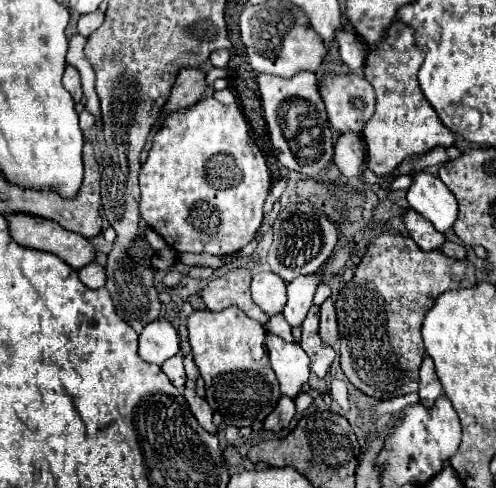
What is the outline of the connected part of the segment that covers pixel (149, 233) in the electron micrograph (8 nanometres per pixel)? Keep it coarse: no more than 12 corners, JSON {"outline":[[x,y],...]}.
{"outline":[[154,229],[144,231],[144,239],[154,251],[166,247],[164,241]]}

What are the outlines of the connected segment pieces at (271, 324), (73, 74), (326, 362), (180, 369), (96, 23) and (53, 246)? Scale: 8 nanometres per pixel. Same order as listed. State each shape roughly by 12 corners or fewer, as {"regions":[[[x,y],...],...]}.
{"regions":[[[280,313],[268,317],[266,331],[294,341],[286,319]],[[66,65],[64,87],[74,97],[82,99],[80,75],[72,65]],[[318,307],[302,323],[310,371],[326,377],[336,353],[318,335]],[[182,355],[164,361],[166,371],[174,387],[184,389],[186,373]],[[102,11],[78,19],[78,33],[88,37],[104,23]],[[24,211],[4,215],[18,245],[58,255],[74,269],[94,247],[56,221]]]}

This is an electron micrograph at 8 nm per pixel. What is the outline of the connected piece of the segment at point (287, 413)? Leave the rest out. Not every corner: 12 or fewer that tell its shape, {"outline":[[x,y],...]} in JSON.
{"outline":[[282,397],[264,419],[264,429],[278,433],[294,417],[294,399]]}

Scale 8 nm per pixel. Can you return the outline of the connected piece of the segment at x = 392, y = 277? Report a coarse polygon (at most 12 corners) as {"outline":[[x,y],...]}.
{"outline":[[374,239],[336,301],[340,365],[374,399],[418,391],[422,321],[474,265]]}

